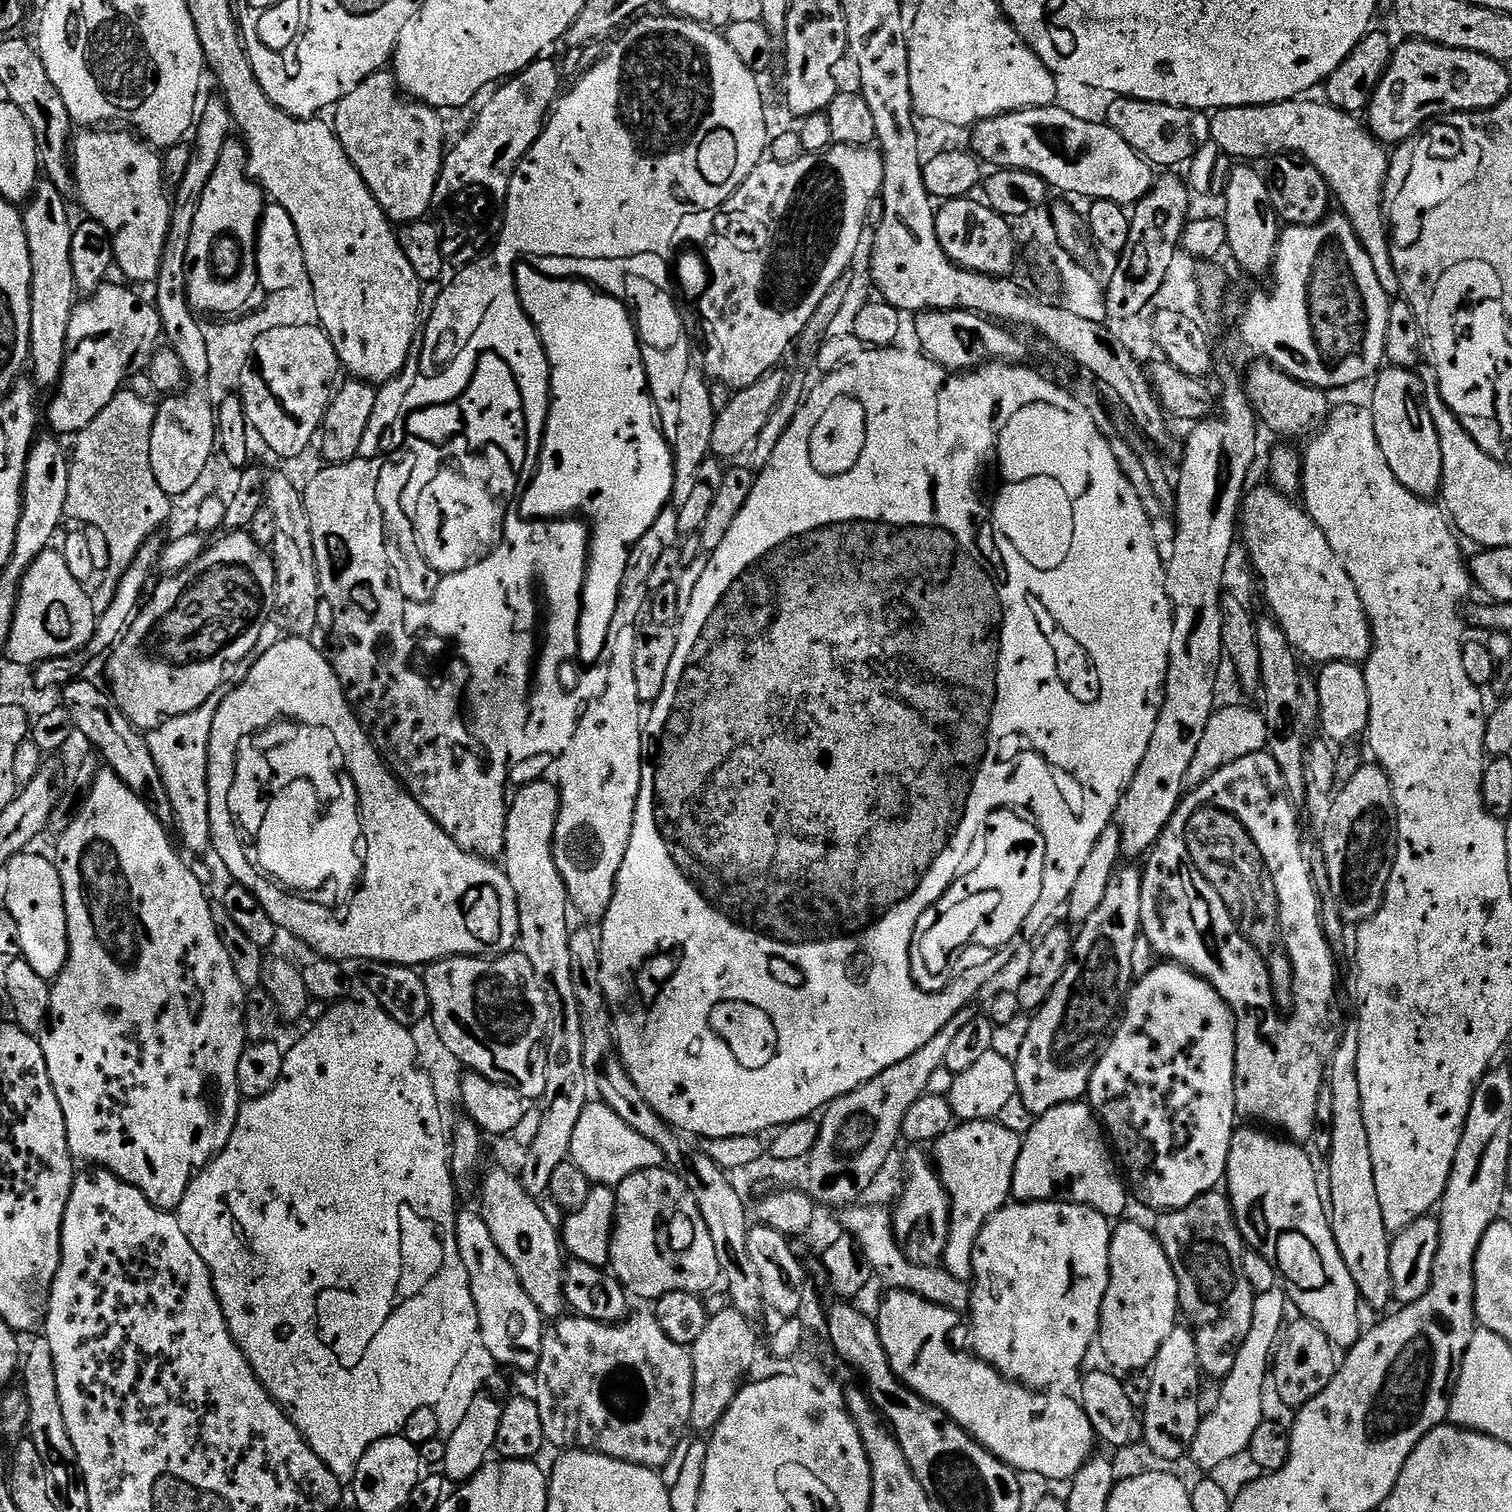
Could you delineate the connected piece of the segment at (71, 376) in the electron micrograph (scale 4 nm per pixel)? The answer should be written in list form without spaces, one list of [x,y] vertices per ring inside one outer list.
[[[105,283],[91,293],[85,304],[77,303],[72,312],[64,373],[55,389],[56,397],[48,408],[53,433],[75,434],[94,422],[116,393],[125,387],[128,368],[147,369],[161,343],[160,315],[155,303],[136,300],[130,289],[112,283]]]

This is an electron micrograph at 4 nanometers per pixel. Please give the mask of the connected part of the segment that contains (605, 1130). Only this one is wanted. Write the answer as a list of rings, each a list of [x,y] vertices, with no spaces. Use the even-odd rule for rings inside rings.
[[[589,1102],[582,1110],[582,1118],[574,1126],[570,1159],[596,1186],[615,1186],[630,1178],[630,1174],[663,1168],[666,1164],[662,1150],[654,1142],[632,1130],[603,1102]]]

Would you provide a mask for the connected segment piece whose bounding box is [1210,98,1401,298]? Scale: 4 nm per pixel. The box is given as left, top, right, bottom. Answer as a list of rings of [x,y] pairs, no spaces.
[[[1297,98],[1294,100],[1283,100],[1277,104],[1259,104],[1258,106],[1242,106],[1241,108],[1218,108],[1211,113],[1210,116],[1210,140],[1211,143],[1220,147],[1221,153],[1225,157],[1228,156],[1241,156],[1241,161],[1244,162],[1256,162],[1252,160],[1260,160],[1263,156],[1267,158],[1273,158],[1281,153],[1295,153],[1297,156],[1303,156],[1308,162],[1312,163],[1318,170],[1319,174],[1322,174],[1322,178],[1328,183],[1328,188],[1331,195],[1334,197],[1335,203],[1340,203],[1339,211],[1350,222],[1350,226],[1354,230],[1354,234],[1358,238],[1358,242],[1362,242],[1362,250],[1366,250],[1367,256],[1370,258],[1370,263],[1374,266],[1374,274],[1378,274],[1378,282],[1382,282],[1382,290],[1386,290],[1386,294],[1390,298],[1396,298],[1401,295],[1400,279],[1398,278],[1398,270],[1394,270],[1394,258],[1392,257],[1392,244],[1388,240],[1388,225],[1384,219],[1384,183],[1388,177],[1388,166],[1390,163],[1390,152],[1385,145],[1381,144],[1371,131],[1363,123],[1360,124],[1355,115],[1351,112],[1343,112],[1338,110],[1333,104],[1327,102],[1321,102],[1319,104],[1316,100],[1308,100],[1312,98]]]

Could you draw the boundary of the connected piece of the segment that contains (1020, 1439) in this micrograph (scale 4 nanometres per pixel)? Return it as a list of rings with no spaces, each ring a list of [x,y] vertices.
[[[892,1290],[880,1304],[878,1327],[880,1341],[888,1355],[888,1364],[896,1377],[911,1392],[917,1392],[927,1404],[940,1408],[962,1430],[969,1432],[990,1454],[1015,1468],[1017,1473],[1029,1472],[1032,1476],[1045,1476],[1048,1480],[1071,1481],[1082,1470],[1082,1466],[1094,1455],[1092,1447],[1098,1444],[1098,1437],[1086,1418],[1084,1408],[1075,1395],[1067,1396],[1061,1390],[1037,1390],[1025,1388],[1023,1384],[1000,1375],[979,1356],[968,1352],[955,1352],[948,1339],[956,1328],[957,1313],[927,1301],[917,1293]]]

